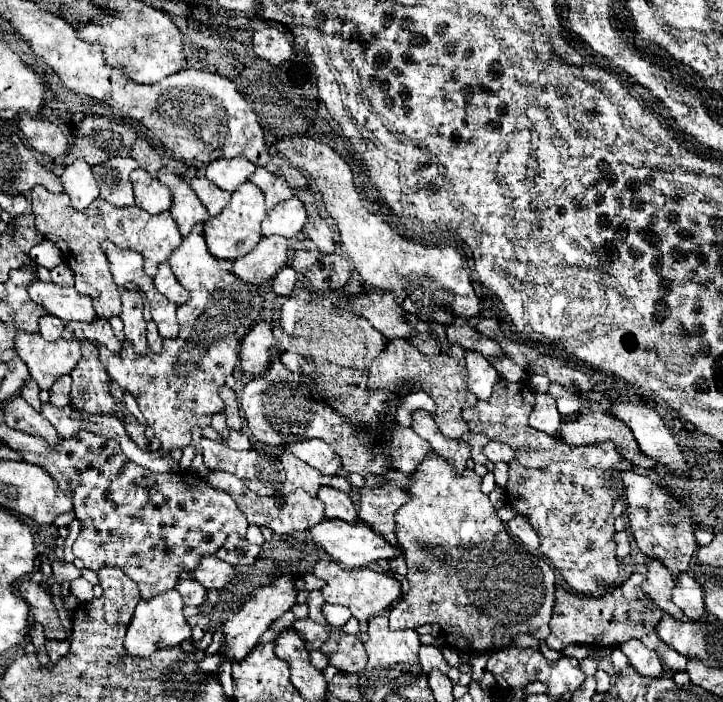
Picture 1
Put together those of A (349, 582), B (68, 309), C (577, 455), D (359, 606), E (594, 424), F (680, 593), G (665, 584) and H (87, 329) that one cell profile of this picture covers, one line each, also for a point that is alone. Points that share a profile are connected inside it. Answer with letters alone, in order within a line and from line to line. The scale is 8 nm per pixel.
A D
B
C
E
F
G
H

